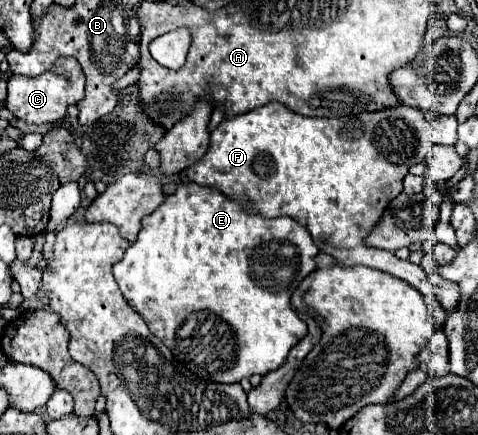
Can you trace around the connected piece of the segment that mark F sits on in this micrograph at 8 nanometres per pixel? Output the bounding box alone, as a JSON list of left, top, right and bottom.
[186,103,460,314]

